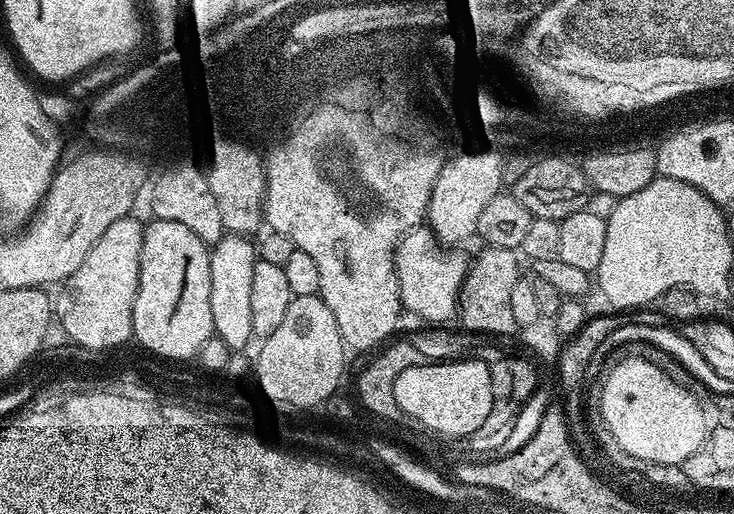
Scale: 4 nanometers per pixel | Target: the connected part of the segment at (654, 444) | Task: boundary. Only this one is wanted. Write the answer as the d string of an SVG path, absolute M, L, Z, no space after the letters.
M640 356L620 358L616 362L603 377L600 410L618 446L634 458L683 465L704 447L708 438L708 419L704 417L704 405L698 396L696 400L696 392L683 388Z

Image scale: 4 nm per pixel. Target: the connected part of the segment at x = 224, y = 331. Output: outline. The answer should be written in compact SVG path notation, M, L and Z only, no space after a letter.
M225 234L211 249L210 255L210 314L215 335L221 336L233 350L244 348L253 339L250 320L250 285L258 248L246 236Z

